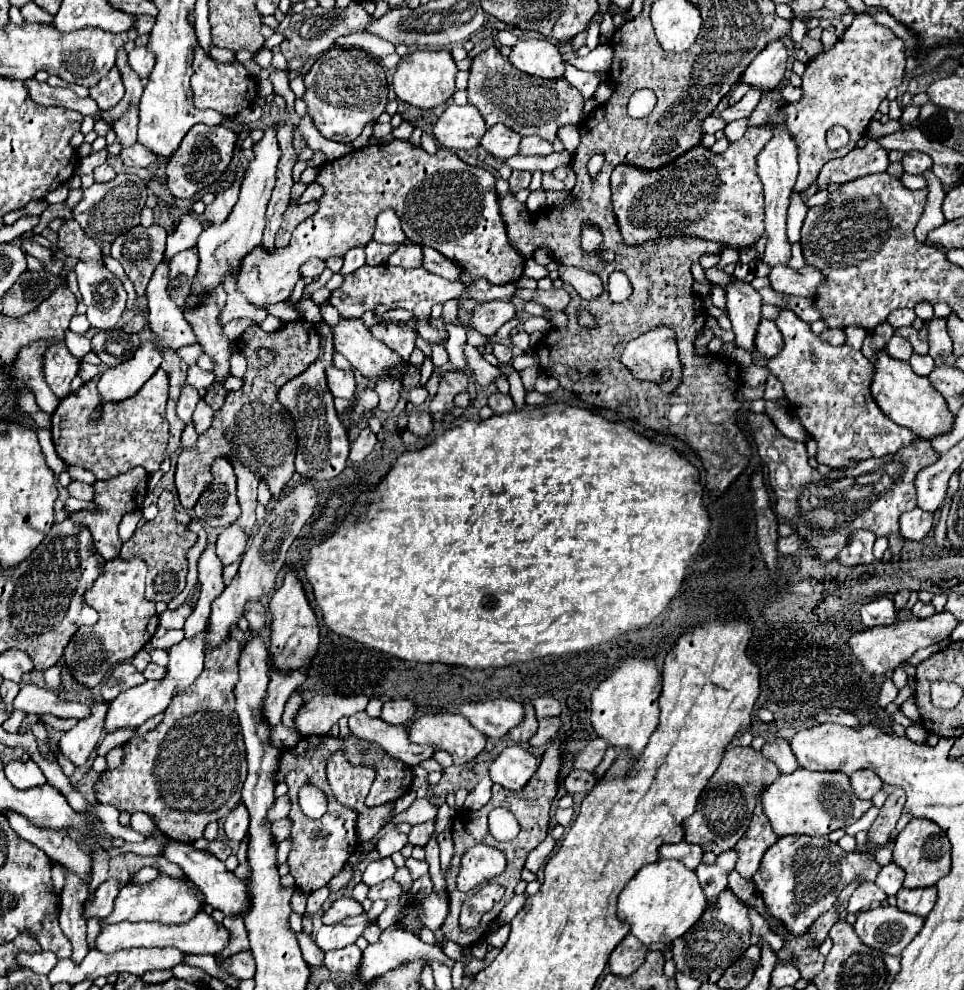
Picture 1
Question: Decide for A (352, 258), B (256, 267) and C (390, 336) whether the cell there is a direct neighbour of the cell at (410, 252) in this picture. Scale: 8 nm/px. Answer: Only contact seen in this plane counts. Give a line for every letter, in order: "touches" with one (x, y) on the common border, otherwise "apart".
A: apart
B: touches (414, 242)
C: apart

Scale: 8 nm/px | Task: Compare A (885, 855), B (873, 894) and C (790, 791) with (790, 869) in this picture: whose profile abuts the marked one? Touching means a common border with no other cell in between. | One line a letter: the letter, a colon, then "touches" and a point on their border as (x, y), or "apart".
A: touches (875, 858)
B: touches (866, 882)
C: touches (803, 834)

